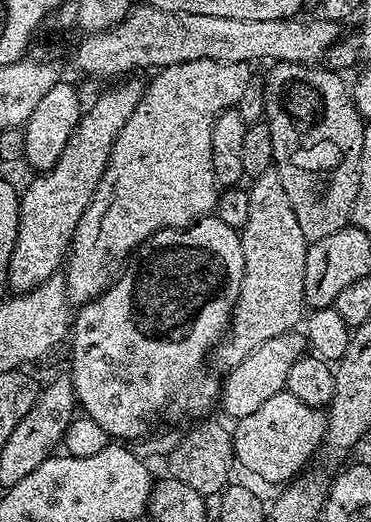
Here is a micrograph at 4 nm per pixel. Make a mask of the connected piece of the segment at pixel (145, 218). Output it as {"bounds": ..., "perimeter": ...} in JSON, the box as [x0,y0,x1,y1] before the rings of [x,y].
{"bounds":[63,60,251,304],"perimeter":[[[191,60],[183,64],[160,67],[160,69],[154,73],[157,75],[155,75],[150,82],[147,82],[144,96],[139,100],[135,112],[131,112],[131,120],[127,120],[127,124],[123,124],[123,128],[117,133],[117,142],[111,148],[111,156],[109,157],[107,168],[103,172],[103,180],[99,180],[99,188],[95,192],[95,196],[91,200],[87,212],[83,212],[83,216],[79,220],[79,224],[73,233],[73,242],[69,245],[68,255],[63,263],[65,290],[69,293],[70,303],[84,304],[100,296],[100,294],[107,290],[113,283],[114,278],[122,273],[123,267],[130,261],[134,251],[144,246],[146,240],[151,237],[152,234],[157,234],[161,230],[180,230],[186,226],[190,226],[192,222],[196,222],[197,219],[214,213],[219,187],[215,180],[215,168],[211,168],[211,132],[213,131],[215,120],[220,114],[222,114],[224,110],[234,109],[239,100],[239,96],[243,96],[243,92],[247,92],[247,88],[251,84],[249,70],[251,70],[251,66],[250,63],[247,62]]]}

